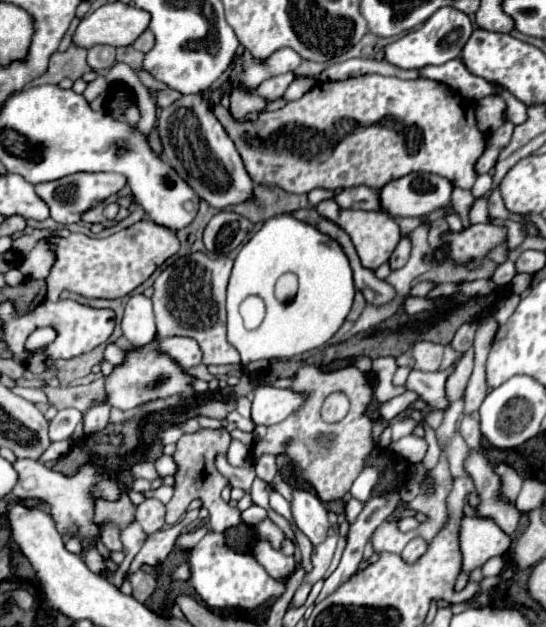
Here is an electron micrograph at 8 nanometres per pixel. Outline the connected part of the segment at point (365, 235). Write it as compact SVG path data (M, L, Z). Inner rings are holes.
M321 201L317 207L317 213L321 217L327 217L329 221L333 221L335 225L339 225L353 241L357 253L359 253L359 259L361 263L375 271L379 265L387 263L393 249L397 247L399 239L401 239L401 231L399 231L399 225L395 223L395 219L383 211L353 211L353 209L339 209L335 201Z

